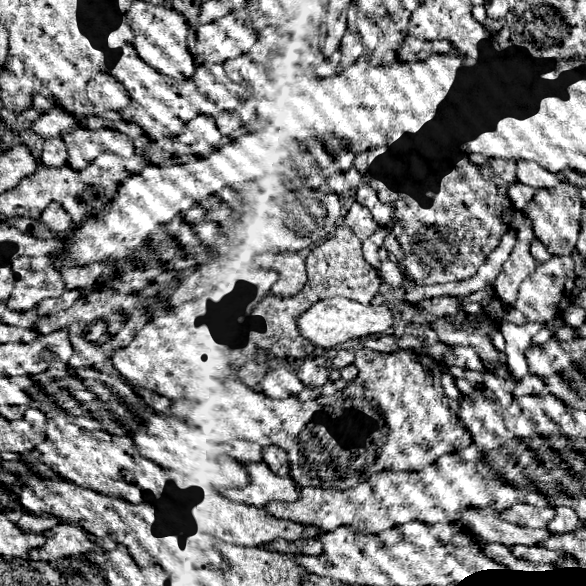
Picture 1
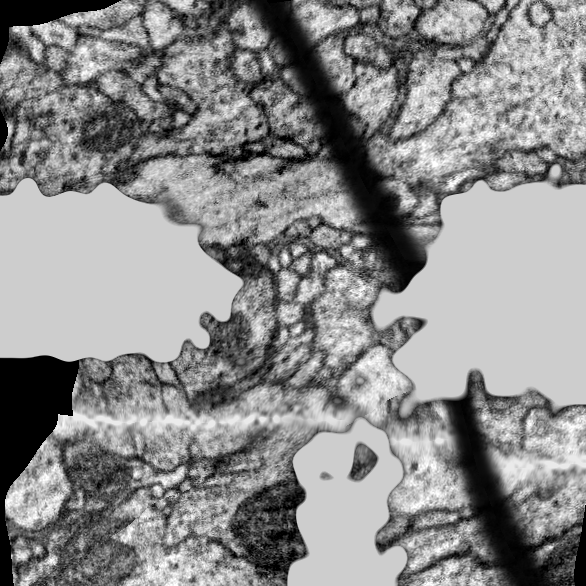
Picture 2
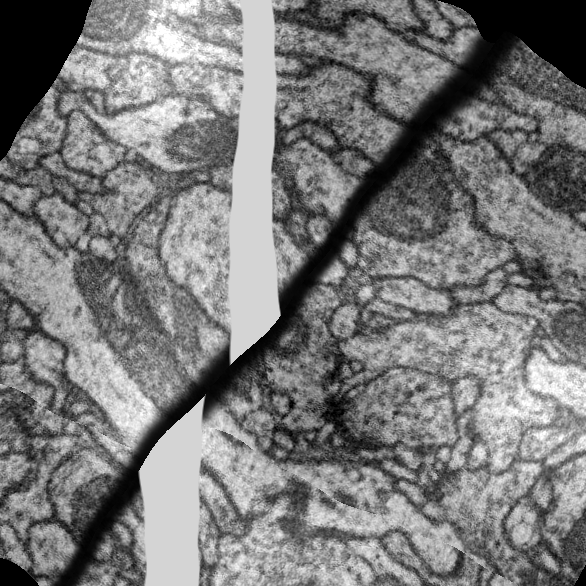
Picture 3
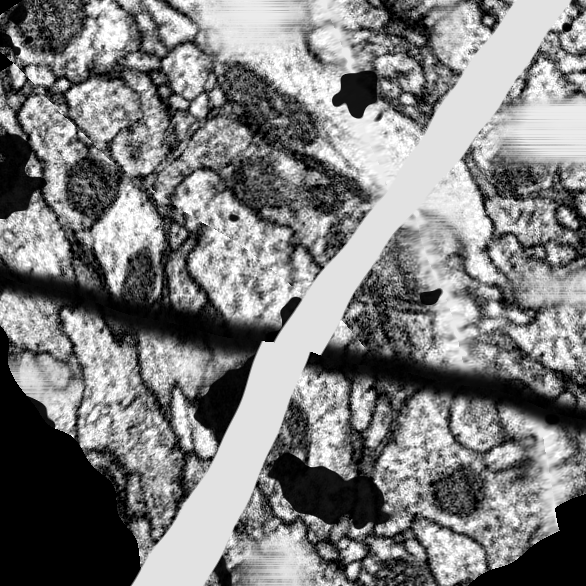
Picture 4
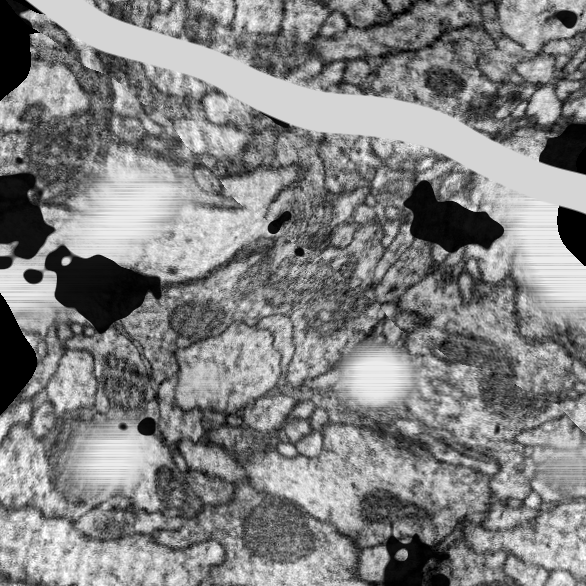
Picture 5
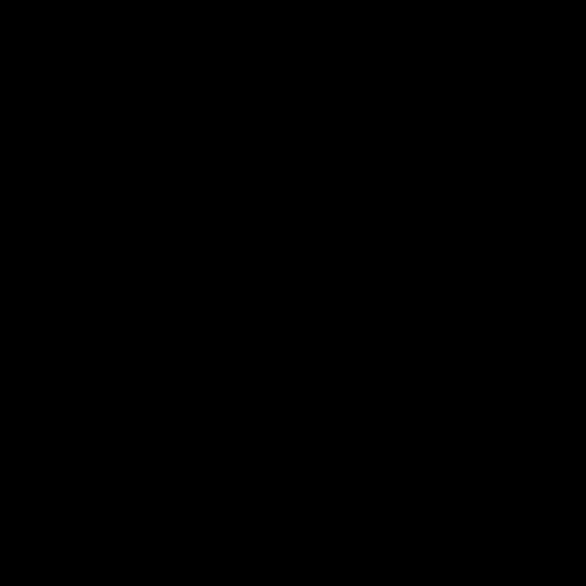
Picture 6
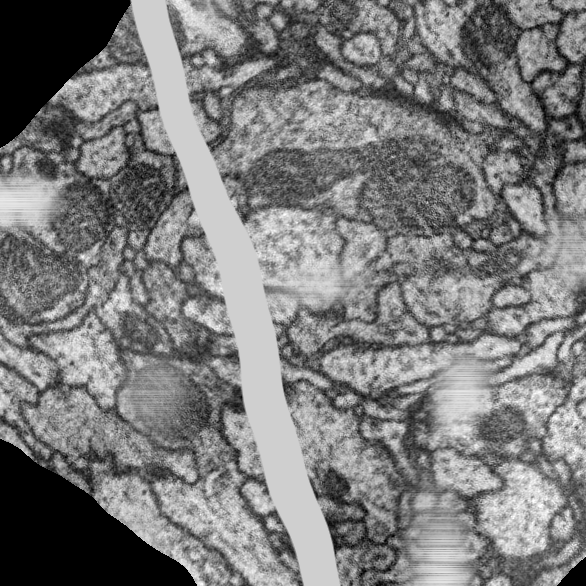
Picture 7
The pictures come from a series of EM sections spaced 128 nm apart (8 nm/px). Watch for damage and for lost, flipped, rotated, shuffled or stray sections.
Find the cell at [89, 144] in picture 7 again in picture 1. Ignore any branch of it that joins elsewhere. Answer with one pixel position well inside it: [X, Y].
[14, 359]

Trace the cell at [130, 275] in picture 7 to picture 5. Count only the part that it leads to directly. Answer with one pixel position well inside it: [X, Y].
[211, 492]

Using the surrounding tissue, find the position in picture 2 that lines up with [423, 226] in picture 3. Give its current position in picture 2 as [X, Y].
[244, 515]

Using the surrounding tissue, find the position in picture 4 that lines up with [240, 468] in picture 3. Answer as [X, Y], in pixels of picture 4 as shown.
[510, 306]

